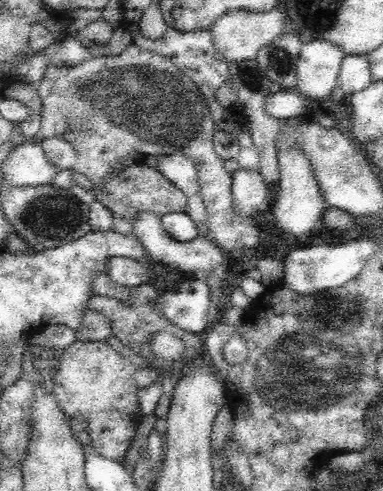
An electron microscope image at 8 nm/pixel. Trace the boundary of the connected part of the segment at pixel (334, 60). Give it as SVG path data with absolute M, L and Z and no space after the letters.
M326 40L303 44L297 60L296 88L300 95L323 100L332 94L346 55L342 48Z

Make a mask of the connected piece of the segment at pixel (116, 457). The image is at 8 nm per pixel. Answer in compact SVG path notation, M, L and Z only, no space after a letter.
M77 338L59 354L60 364L51 373L53 378L51 393L58 401L60 410L69 418L81 418L85 422L91 438L91 447L97 451L98 455L108 461L122 461L144 416L138 407L137 392L140 388L135 381L136 366L105 341L80 341Z

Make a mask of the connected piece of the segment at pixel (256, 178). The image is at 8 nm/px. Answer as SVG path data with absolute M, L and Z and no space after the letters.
M239 168L232 177L232 197L238 215L250 216L266 205L266 196L270 196L270 191L259 171Z

